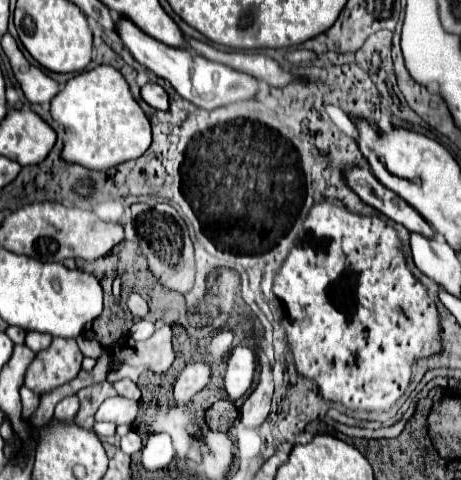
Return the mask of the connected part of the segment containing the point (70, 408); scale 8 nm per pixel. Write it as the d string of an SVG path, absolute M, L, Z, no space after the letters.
M69 396L69 398L63 398L57 406L55 406L55 416L57 418L73 418L75 412L77 412L77 398L75 396Z

